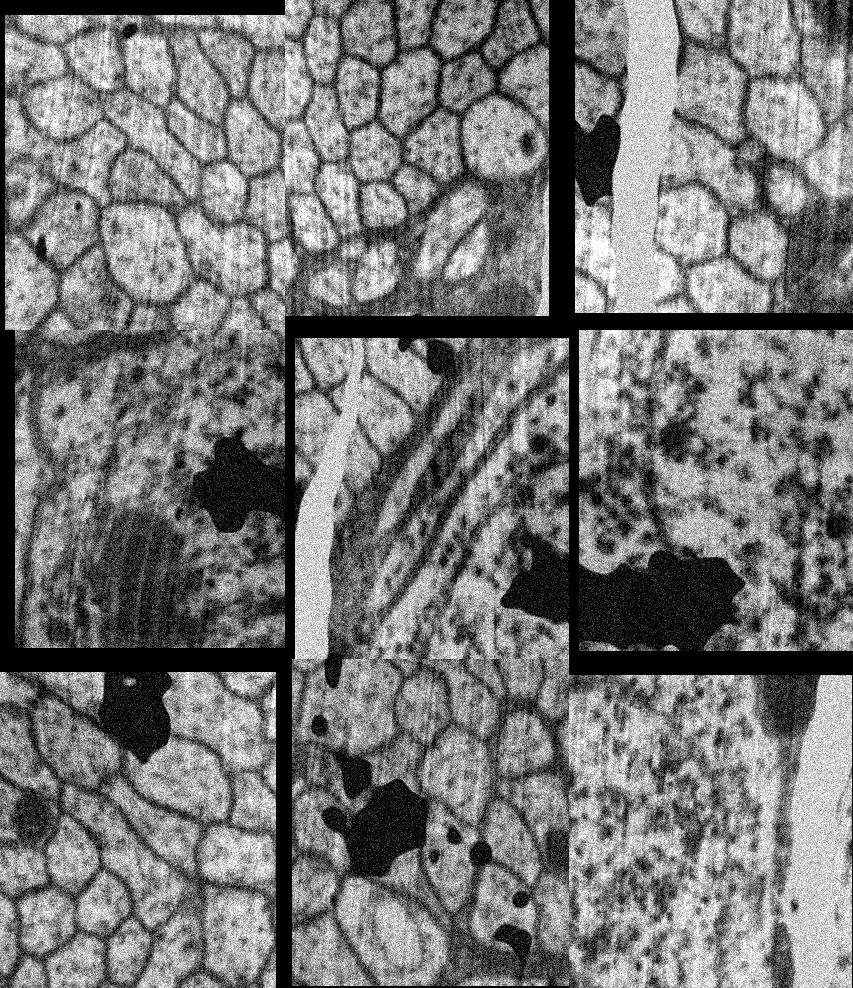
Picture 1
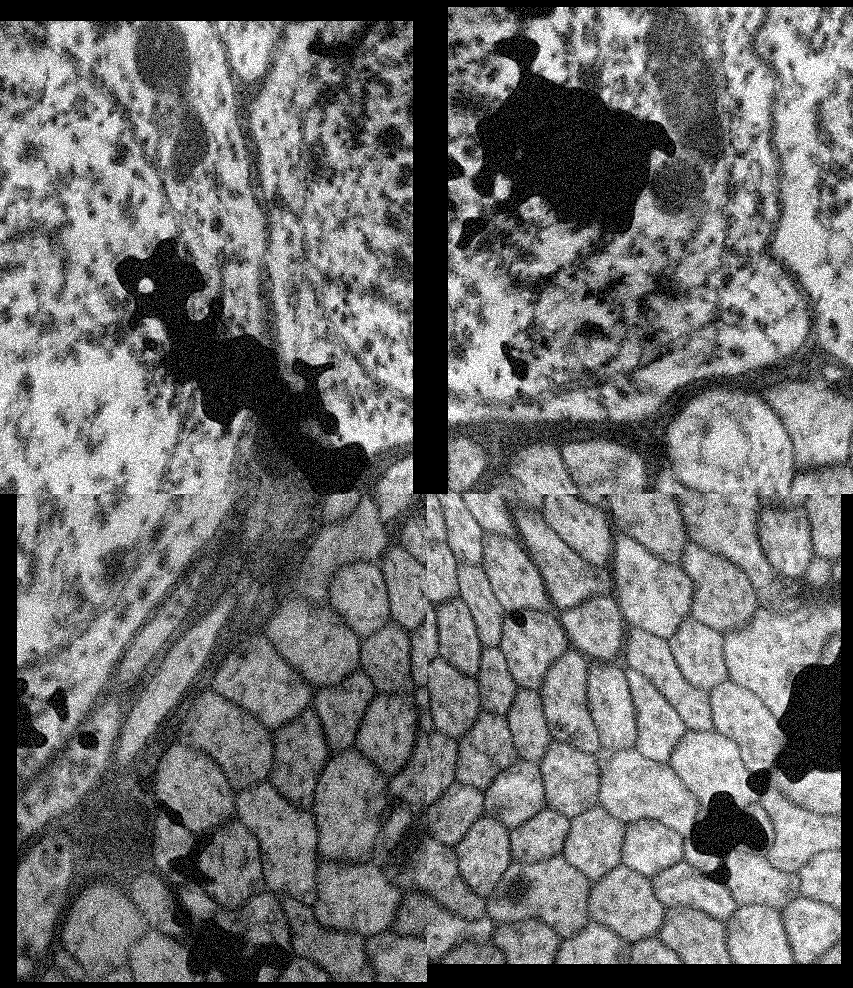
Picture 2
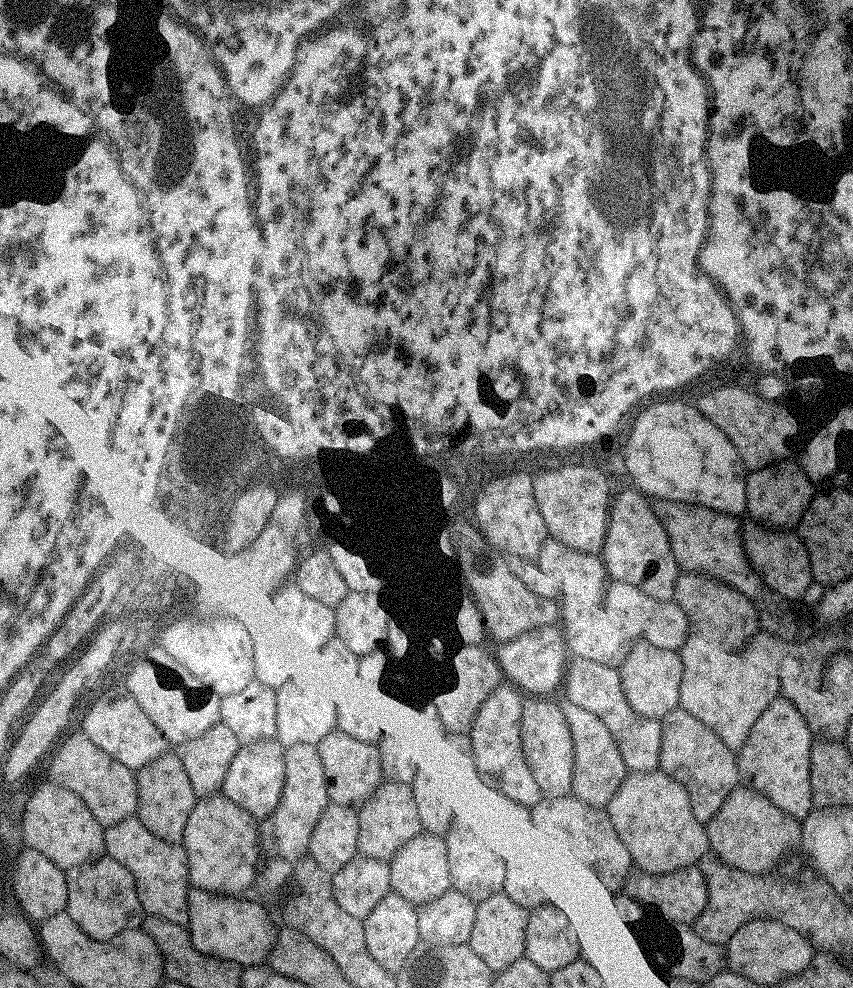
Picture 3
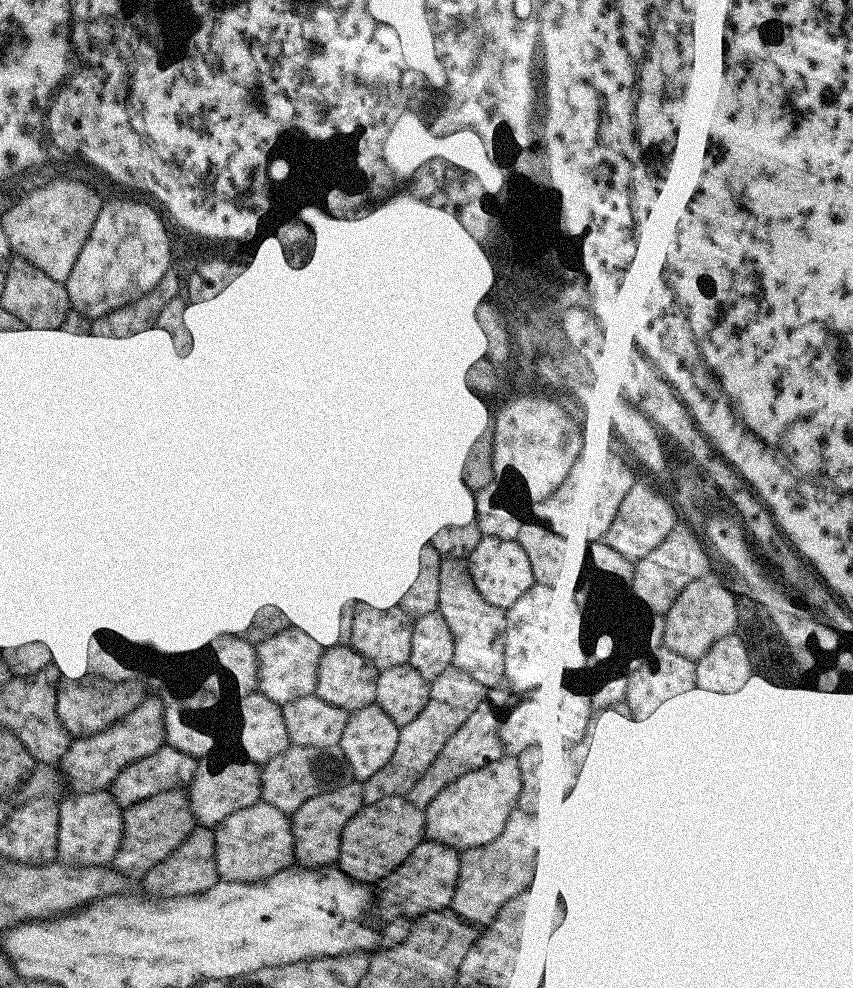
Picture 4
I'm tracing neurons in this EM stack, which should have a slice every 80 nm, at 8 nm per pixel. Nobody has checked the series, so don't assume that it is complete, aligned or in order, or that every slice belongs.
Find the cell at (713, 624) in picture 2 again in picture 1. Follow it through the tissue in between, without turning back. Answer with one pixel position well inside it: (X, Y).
(387, 775)

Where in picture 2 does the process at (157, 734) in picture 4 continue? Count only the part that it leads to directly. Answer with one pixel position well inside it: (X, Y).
(751, 881)

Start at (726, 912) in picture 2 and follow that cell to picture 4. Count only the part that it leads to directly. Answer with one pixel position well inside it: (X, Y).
(170, 769)

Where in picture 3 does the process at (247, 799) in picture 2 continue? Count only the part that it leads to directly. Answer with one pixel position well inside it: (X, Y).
(160, 870)

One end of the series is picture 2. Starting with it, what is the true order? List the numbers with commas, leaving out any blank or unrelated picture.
2, 3, 1, 4

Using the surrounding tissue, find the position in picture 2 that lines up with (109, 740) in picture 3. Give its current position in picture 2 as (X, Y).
(239, 692)

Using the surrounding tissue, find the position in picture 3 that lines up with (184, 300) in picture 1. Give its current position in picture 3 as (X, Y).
(608, 776)

